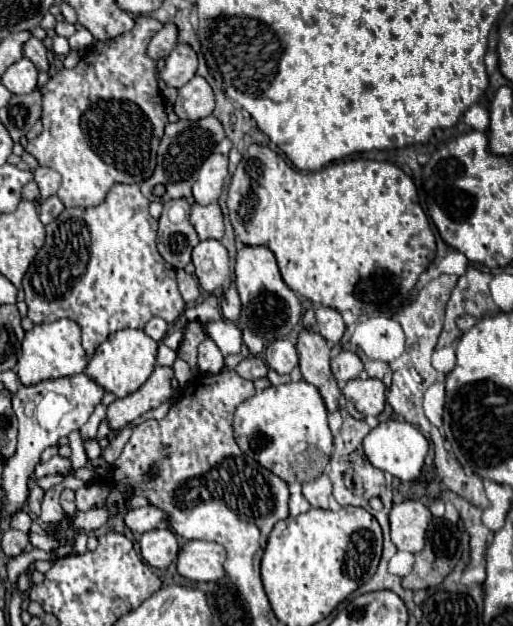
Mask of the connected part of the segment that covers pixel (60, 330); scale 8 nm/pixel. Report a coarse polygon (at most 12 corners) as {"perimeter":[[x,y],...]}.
{"perimeter":[[72,319],[34,325],[22,341],[22,385],[86,369]]}

